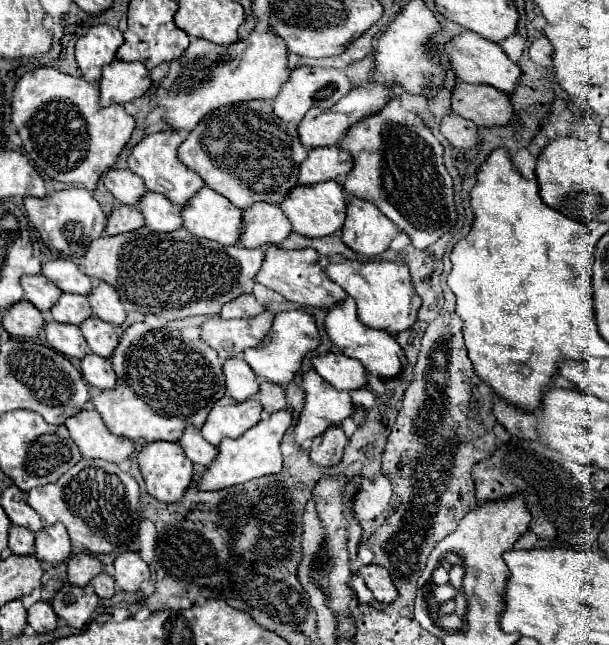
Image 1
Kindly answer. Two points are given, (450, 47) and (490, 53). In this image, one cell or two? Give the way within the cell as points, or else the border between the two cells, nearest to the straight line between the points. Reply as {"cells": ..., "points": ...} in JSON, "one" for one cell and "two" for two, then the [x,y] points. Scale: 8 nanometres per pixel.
{"cells":"one","points":[[483,46]]}

